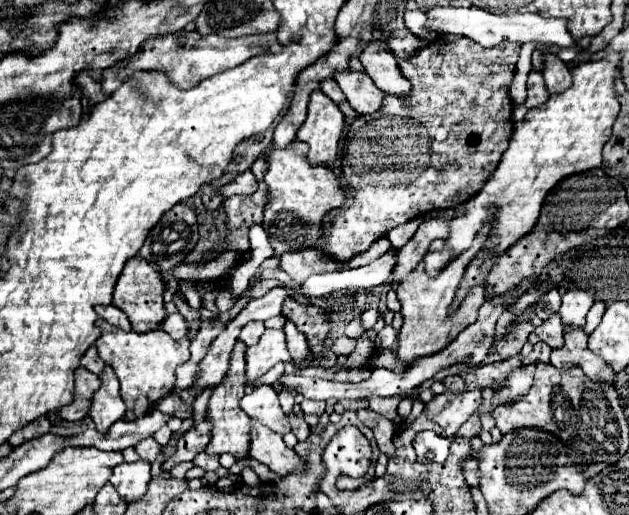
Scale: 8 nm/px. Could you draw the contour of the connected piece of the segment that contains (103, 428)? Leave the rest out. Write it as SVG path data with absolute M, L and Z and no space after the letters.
M111 366L105 368L105 372L99 376L101 378L101 388L95 392L95 398L91 402L91 420L95 422L97 430L107 434L113 422L125 416L125 402L119 394L119 382L115 378L115 372Z

